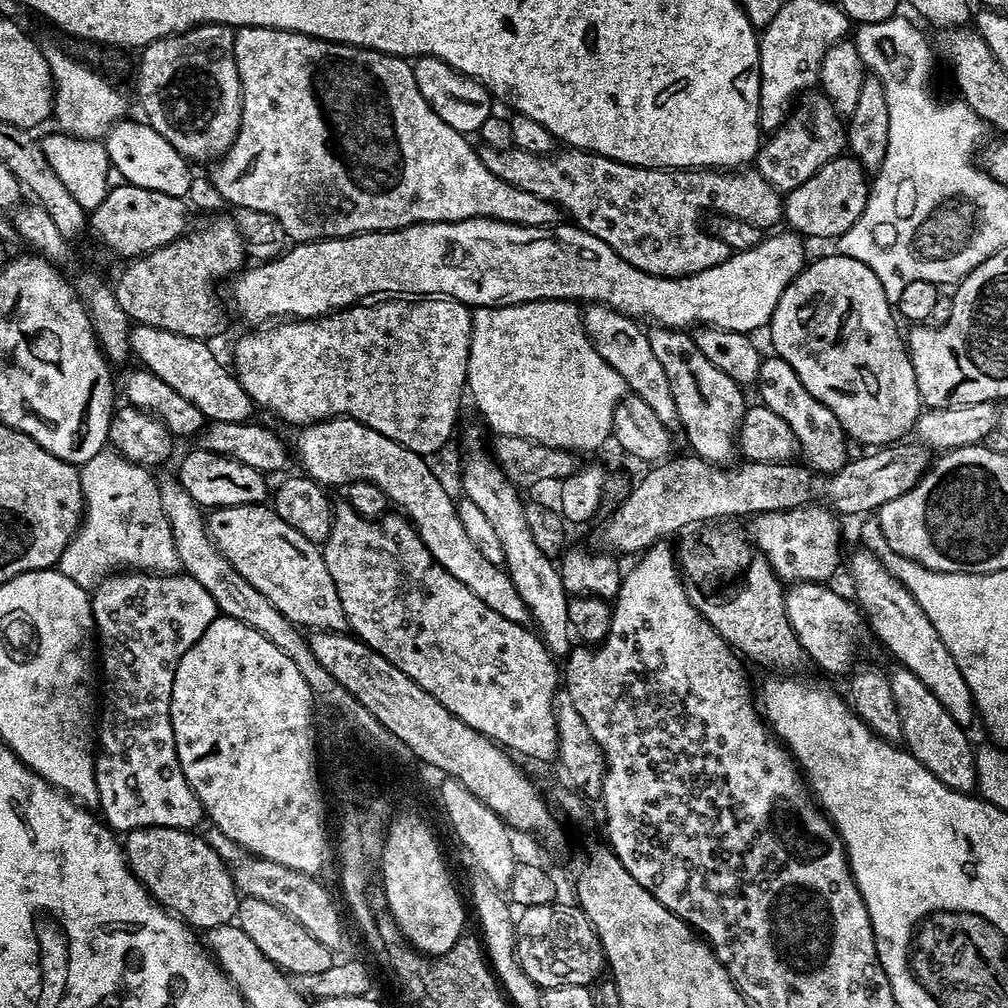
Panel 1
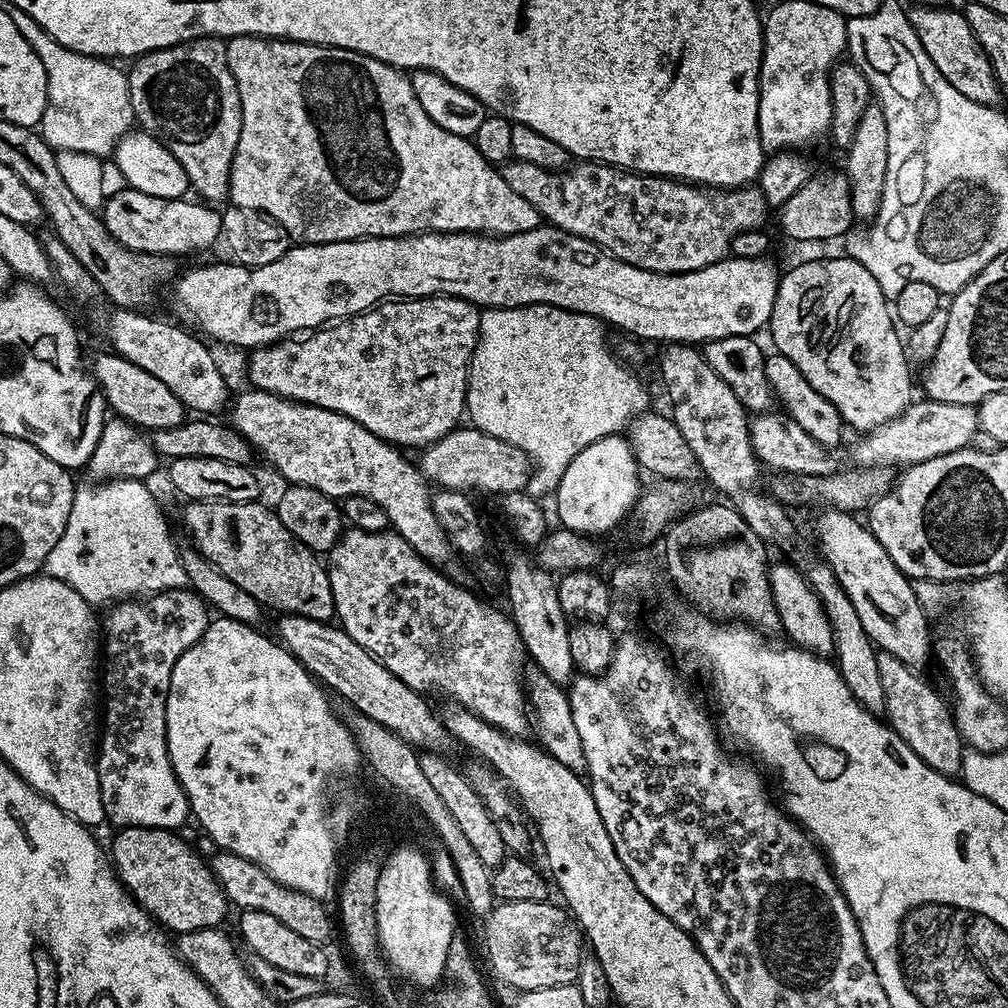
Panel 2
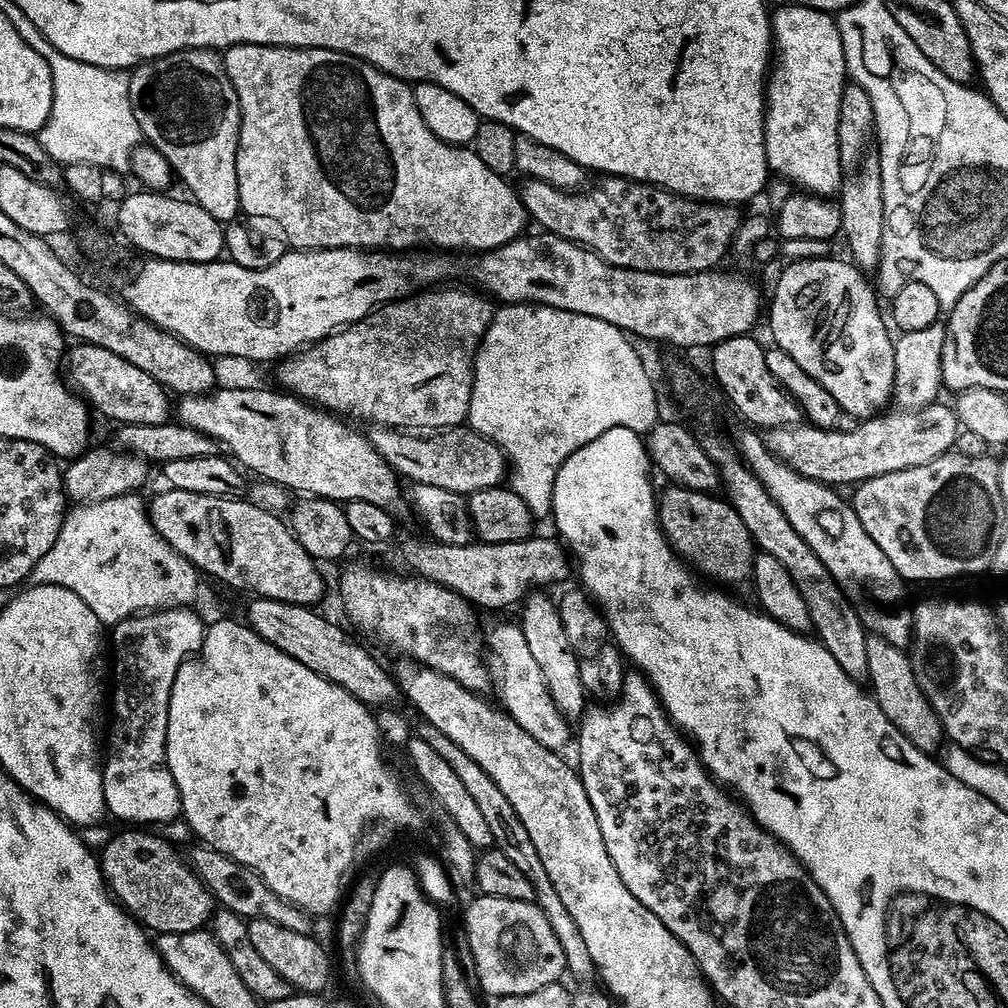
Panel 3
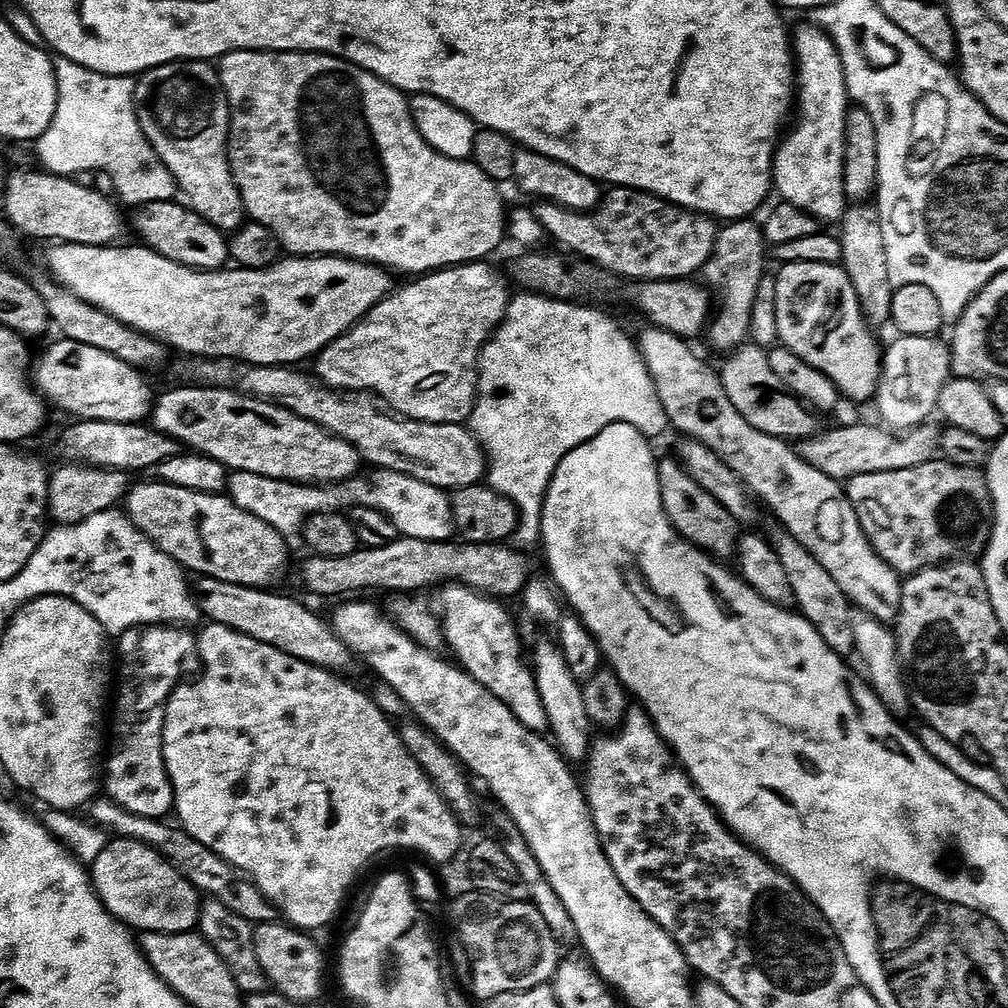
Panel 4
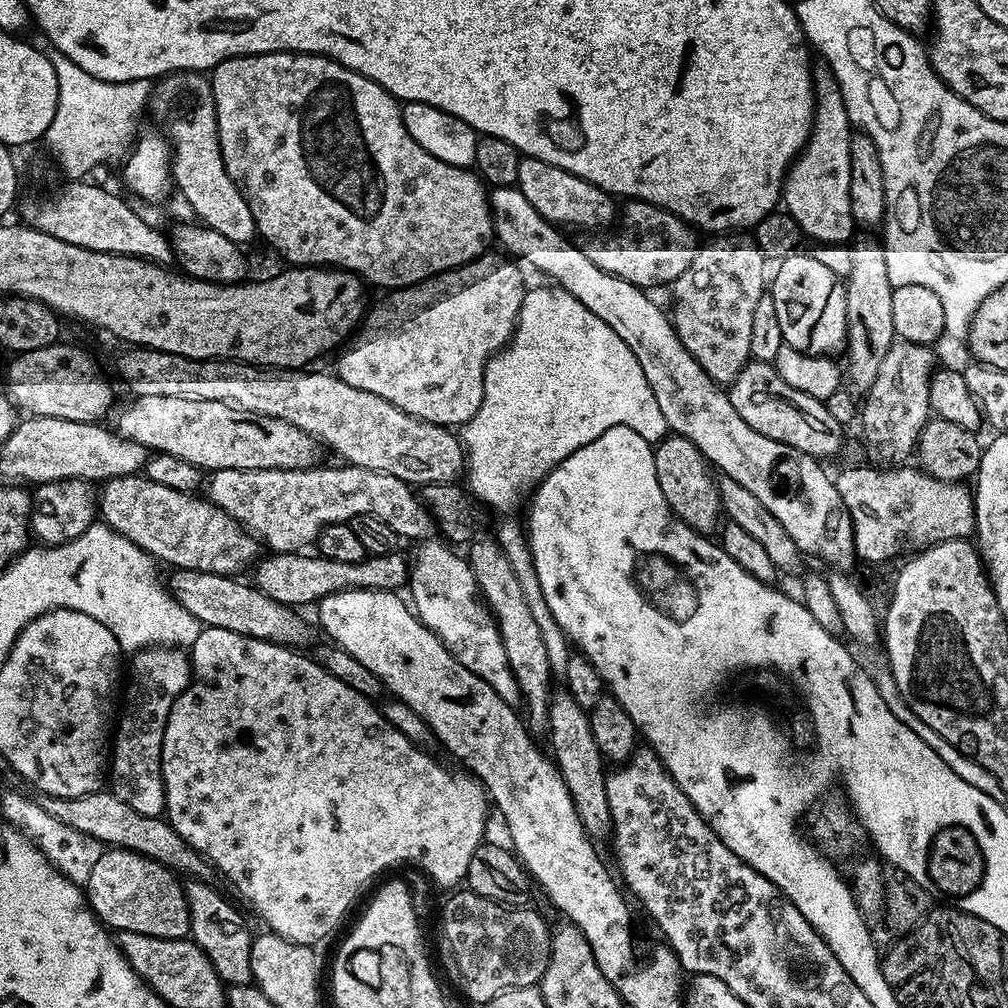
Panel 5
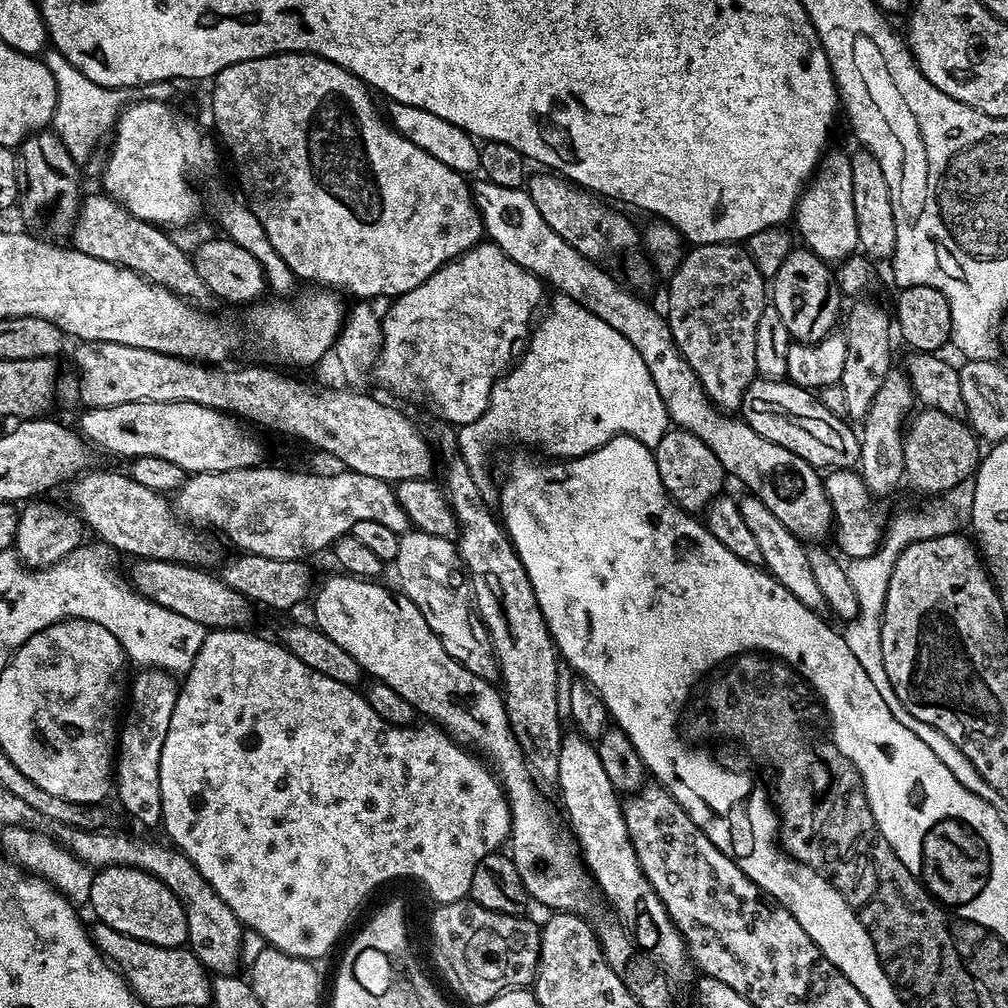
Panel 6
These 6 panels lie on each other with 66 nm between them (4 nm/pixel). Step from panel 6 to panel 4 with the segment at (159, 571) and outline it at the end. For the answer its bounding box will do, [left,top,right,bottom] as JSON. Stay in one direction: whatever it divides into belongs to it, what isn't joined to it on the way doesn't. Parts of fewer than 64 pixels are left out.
[194,575,354,674]

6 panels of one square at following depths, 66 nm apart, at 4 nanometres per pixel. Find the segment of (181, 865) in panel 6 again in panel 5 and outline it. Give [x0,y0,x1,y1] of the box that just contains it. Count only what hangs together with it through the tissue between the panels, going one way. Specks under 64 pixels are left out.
[183,879,254,985]

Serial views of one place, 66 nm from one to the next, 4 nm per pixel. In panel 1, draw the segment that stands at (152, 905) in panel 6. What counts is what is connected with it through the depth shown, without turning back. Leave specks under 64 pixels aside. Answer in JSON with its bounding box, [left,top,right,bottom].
[122,826,241,931]

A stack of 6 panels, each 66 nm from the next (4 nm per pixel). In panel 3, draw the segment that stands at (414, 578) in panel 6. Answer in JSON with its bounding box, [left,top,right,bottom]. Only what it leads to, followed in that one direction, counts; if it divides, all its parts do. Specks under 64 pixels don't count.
[486,623,569,750]

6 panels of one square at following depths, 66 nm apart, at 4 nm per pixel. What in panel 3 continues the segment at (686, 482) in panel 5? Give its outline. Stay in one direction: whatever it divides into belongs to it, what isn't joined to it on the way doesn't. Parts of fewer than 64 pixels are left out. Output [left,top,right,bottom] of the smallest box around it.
[658,483,754,586]

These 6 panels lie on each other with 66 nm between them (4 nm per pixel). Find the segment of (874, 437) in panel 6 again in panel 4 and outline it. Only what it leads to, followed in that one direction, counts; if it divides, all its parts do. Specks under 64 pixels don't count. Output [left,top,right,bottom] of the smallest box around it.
[874,335,952,430]

